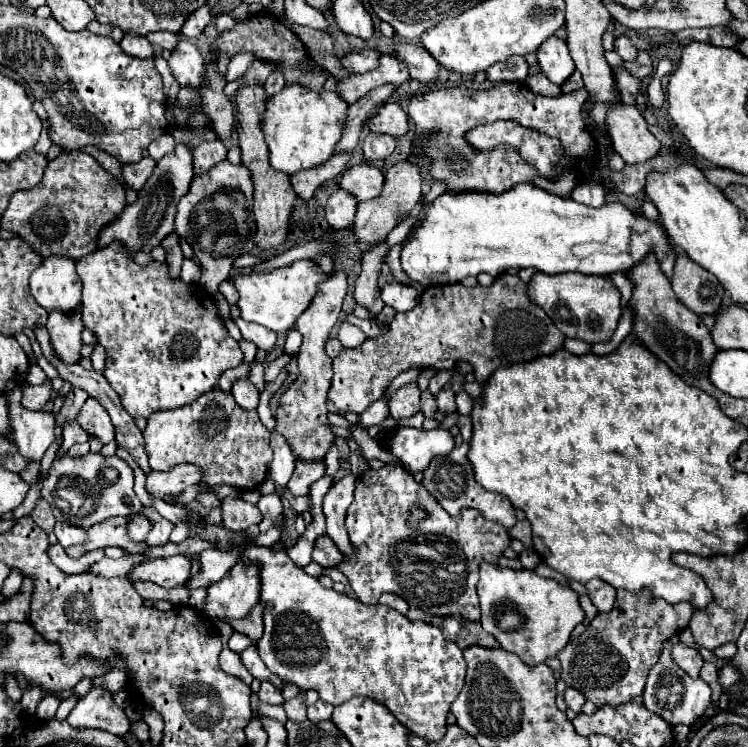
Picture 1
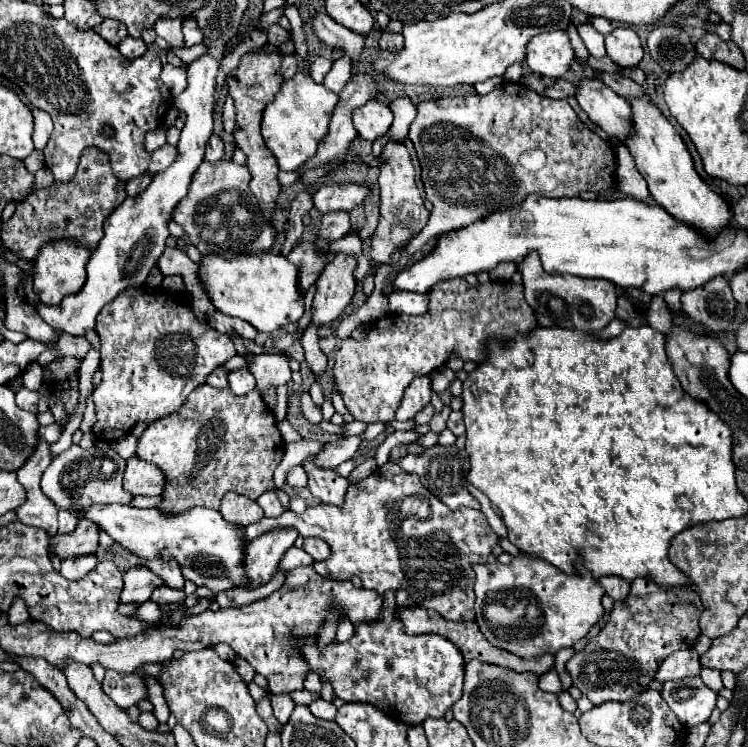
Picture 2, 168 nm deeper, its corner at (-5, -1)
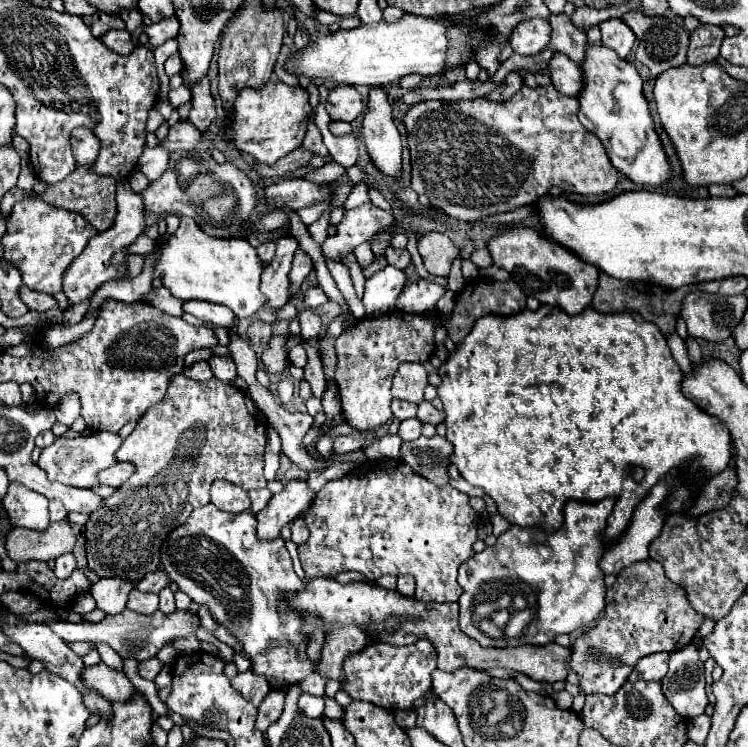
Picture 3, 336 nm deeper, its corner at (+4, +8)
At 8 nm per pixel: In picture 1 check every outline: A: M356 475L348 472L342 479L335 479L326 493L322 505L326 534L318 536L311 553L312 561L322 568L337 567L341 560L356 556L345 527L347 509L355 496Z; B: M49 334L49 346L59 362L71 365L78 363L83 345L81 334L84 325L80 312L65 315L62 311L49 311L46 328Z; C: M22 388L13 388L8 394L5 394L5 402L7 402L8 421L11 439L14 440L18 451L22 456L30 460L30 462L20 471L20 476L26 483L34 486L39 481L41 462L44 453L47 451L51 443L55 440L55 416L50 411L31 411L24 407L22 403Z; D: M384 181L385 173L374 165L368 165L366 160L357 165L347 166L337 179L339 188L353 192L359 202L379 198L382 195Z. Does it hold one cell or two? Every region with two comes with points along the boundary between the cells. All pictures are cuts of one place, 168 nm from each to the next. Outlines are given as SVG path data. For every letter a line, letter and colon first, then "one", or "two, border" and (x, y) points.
A: two, border (327, 533), (327, 536), (345, 557)
B: one
C: one
D: one

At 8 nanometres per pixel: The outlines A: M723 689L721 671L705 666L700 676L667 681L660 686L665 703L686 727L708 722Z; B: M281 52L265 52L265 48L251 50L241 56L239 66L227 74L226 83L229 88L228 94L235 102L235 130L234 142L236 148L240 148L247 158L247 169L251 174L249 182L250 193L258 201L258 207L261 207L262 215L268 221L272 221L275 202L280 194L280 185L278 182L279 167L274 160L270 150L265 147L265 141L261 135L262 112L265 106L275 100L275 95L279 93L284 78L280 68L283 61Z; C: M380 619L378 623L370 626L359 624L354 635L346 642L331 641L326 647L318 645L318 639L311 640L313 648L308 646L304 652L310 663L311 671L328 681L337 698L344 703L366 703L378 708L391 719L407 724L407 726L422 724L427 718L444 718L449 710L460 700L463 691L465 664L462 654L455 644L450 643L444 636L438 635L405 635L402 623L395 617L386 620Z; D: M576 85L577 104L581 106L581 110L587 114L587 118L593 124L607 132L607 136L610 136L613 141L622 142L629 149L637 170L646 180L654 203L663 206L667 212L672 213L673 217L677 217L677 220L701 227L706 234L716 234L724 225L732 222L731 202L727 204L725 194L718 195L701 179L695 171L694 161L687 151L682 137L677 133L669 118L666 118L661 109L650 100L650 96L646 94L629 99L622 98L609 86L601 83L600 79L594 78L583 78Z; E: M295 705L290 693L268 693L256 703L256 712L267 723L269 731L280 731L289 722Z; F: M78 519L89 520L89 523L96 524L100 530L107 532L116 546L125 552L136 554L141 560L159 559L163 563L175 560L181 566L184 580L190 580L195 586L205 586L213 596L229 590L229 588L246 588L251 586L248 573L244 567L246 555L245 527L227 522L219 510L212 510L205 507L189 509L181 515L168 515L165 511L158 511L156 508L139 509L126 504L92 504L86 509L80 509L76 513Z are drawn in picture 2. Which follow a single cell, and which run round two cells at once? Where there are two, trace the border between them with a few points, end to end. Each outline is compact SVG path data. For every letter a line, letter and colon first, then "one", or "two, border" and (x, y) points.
A: two, border (700, 675), (702, 681), (718, 693)
B: one
C: one
D: two, border (627, 99), (626, 101), (629, 105), (629, 126), (628, 132), (621, 141)
E: two, border (270, 694), (269, 700), (274, 718), (281, 725)
F: one

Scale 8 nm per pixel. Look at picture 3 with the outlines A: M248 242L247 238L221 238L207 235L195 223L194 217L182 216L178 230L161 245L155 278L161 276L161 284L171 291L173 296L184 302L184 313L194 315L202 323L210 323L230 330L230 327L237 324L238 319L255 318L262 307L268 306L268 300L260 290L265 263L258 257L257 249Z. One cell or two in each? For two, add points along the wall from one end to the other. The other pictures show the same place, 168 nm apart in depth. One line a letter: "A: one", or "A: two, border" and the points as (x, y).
A: two, border (184, 302), (191, 299), (215, 302), (227, 306), (239, 318)

